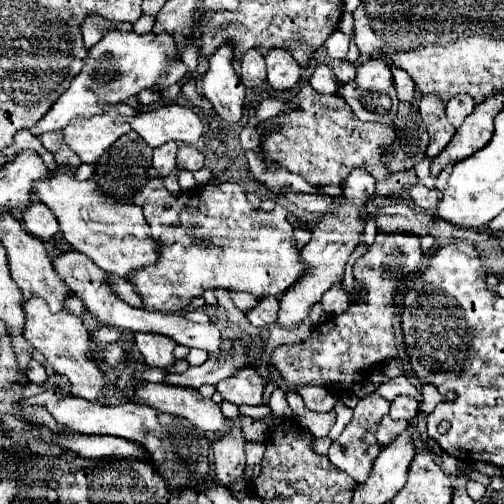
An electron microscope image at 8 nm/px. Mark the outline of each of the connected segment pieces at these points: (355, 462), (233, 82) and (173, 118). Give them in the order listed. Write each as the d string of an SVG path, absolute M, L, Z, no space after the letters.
M371 393L363 399L359 399L357 407L353 409L353 419L349 421L349 425L343 429L343 433L331 443L329 447L329 461L345 471L349 477L353 477L357 483L365 483L369 477L371 477L371 469L373 469L373 463L377 459L377 455L381 453L381 443L377 441L377 427L379 427L379 421L383 415L389 413L389 401L385 401L383 397Z
M223 43L207 57L209 69L201 77L203 95L213 103L225 123L239 123L243 117L245 85L233 69L233 45Z
M169 103L151 111L141 111L129 119L129 123L149 147L159 147L167 141L195 145L203 135L203 121L199 115L189 105L181 103Z

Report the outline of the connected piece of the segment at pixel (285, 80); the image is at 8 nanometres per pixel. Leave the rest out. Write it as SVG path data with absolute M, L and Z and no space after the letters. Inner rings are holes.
M269 49L267 53L267 81L273 89L285 91L297 85L301 79L301 67L287 49Z

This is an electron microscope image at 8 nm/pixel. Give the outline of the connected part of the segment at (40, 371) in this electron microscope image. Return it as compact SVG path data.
M35 359L29 363L29 367L27 367L25 375L27 375L27 379L29 379L31 383L35 383L35 385L43 385L43 383L47 381L47 375L45 375L45 367L43 367L41 363L37 363Z

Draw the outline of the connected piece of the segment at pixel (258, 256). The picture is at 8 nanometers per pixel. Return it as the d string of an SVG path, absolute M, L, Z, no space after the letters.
M151 179L143 189L139 189L133 201L143 207L153 237L165 243L165 253L161 253L161 259L153 267L145 267L145 271L135 271L133 275L129 275L135 291L143 297L143 307L149 311L153 309L161 313L181 313L189 305L191 297L197 297L205 289L213 287L247 291L255 297L279 297L287 287L291 287L293 281L303 275L305 267L299 263L299 251L293 247L295 237L291 237L291 223L287 223L287 207L277 205L269 213L253 209L247 203L243 187L237 183L201 185L181 193L179 197L173 197L163 187L161 179Z

